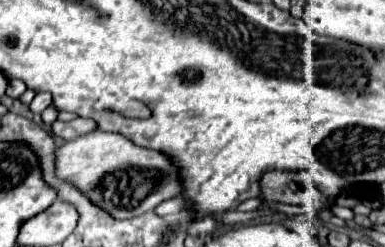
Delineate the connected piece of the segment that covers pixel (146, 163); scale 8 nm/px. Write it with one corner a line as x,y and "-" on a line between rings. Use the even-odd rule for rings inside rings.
95,129
55,149
55,175
77,187
95,207
113,219
131,219
157,207
161,201
177,197
181,191
177,169
159,151
135,147
117,133

